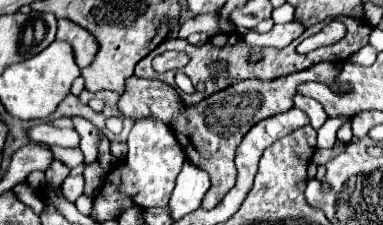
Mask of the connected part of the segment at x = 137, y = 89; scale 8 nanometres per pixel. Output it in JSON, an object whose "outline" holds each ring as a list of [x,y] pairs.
{"outline":[[[320,63],[316,67],[310,67],[308,71],[286,75],[280,79],[270,79],[270,81],[244,79],[240,83],[226,87],[224,91],[210,95],[208,99],[204,99],[202,103],[192,105],[192,107],[184,107],[180,103],[180,97],[176,95],[176,91],[170,85],[166,85],[162,81],[140,79],[140,77],[132,75],[126,79],[126,91],[124,91],[118,107],[124,115],[130,115],[134,119],[152,115],[152,117],[158,117],[164,123],[168,123],[168,127],[174,131],[176,139],[180,141],[186,157],[200,169],[208,171],[212,187],[208,189],[208,193],[202,201],[202,207],[214,209],[224,199],[224,195],[234,187],[234,181],[236,181],[234,151],[240,145],[242,137],[250,131],[250,127],[254,127],[258,121],[262,121],[266,117],[272,117],[276,113],[284,113],[284,111],[292,109],[294,95],[298,93],[298,87],[306,81],[324,83],[334,93],[350,91],[348,85],[346,87],[336,85],[336,77],[340,71],[342,71],[340,63]]]}

